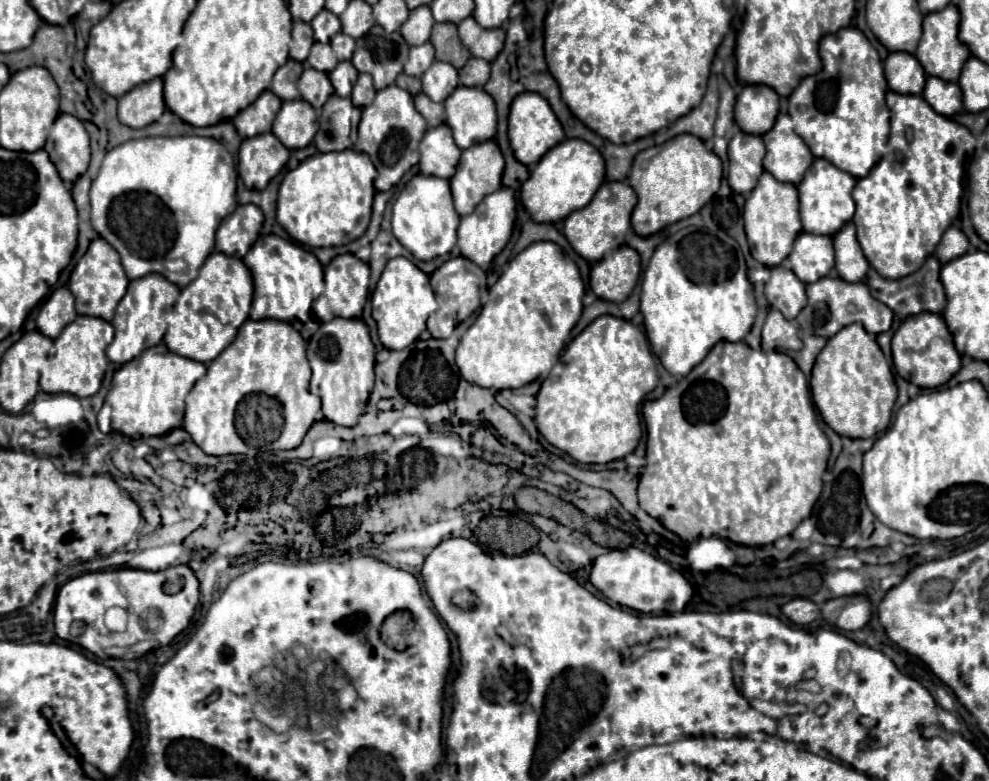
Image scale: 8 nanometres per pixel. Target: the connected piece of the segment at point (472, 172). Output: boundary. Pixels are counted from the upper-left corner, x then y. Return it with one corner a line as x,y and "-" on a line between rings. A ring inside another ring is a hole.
494,140
474,144
472,148
462,150
462,158
460,158
460,164
456,168
456,174
450,178
450,188
452,188
452,196
454,196
454,208
456,208
458,216
472,214
476,204
480,204
480,200
484,196
500,190
502,172
504,172
504,158
502,158
502,152
500,152
500,148
498,148
498,144

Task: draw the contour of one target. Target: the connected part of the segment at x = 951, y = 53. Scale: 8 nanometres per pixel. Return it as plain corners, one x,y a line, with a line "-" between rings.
948,4
944,10
924,16
924,34
920,38
916,58
920,60
928,76
936,76
948,82
956,82
960,78
960,68
964,66
964,60
968,60
970,50
958,40
958,22
960,22
960,14
954,4

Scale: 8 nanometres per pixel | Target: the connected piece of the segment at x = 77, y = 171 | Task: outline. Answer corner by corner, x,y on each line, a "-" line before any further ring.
60,114
50,128
44,146
56,164
64,182
74,182
82,176
90,162
90,142
84,124
72,114

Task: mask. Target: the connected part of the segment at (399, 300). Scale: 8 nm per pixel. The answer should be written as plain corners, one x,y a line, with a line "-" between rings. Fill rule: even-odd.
392,258
380,280
376,290
371,294
372,318
378,324
378,336
384,348
388,350
402,350
418,340
420,332
426,330
426,320
430,312
438,308
436,298
432,294
428,276
416,268
408,258

